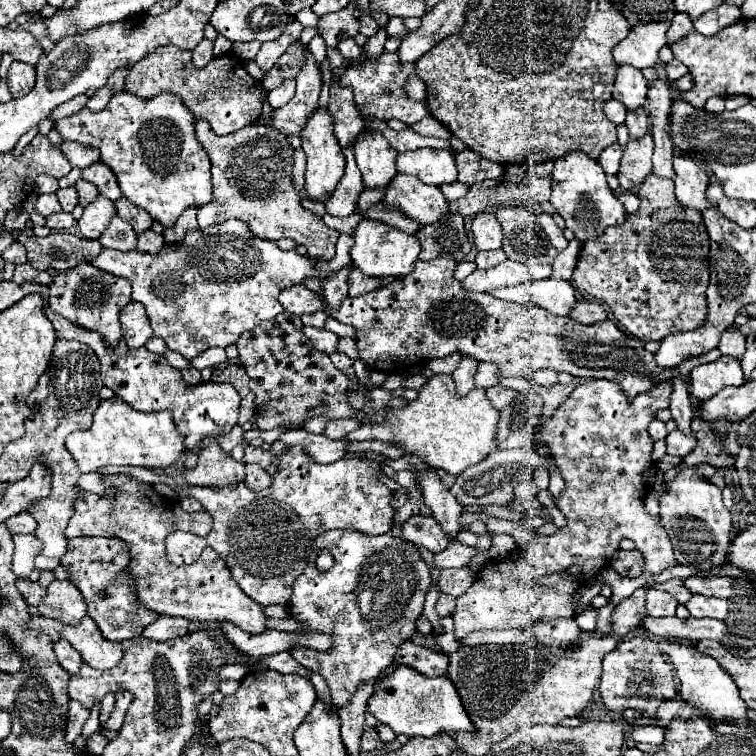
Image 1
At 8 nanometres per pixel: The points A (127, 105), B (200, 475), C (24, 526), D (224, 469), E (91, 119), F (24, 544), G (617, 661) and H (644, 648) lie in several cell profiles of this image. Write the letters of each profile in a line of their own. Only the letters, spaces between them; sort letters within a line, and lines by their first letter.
A E
B D
C
F
G H

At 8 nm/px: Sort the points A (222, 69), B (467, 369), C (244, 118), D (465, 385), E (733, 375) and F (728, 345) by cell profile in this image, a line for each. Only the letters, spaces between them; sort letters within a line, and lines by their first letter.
A C
B D
E
F

